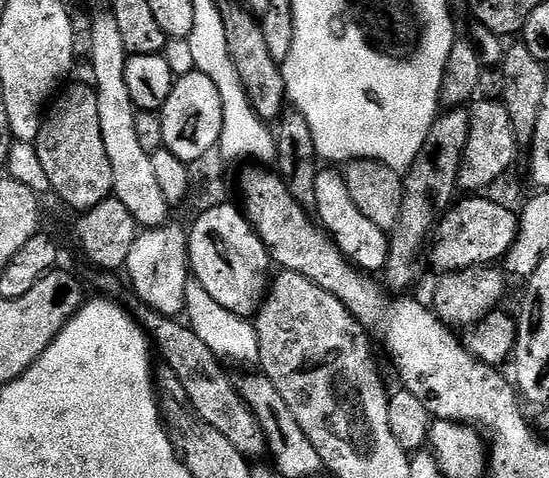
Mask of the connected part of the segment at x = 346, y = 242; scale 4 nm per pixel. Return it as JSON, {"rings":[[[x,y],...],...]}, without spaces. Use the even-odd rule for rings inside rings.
{"rings":[[[325,167],[315,179],[315,217],[322,229],[333,238],[339,251],[349,262],[366,274],[384,270],[389,254],[389,238],[386,230],[375,227],[367,215],[363,215],[351,199],[345,186],[344,176],[333,167]],[[317,212],[317,213],[316,213]]]}

